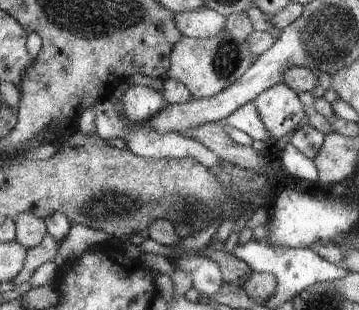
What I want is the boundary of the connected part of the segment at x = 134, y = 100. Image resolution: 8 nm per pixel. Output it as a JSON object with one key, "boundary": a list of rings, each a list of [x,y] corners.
{"boundary":[[[141,85],[129,86],[120,102],[125,109],[124,117],[137,123],[149,121],[155,113],[159,113],[168,105],[159,91]]]}

